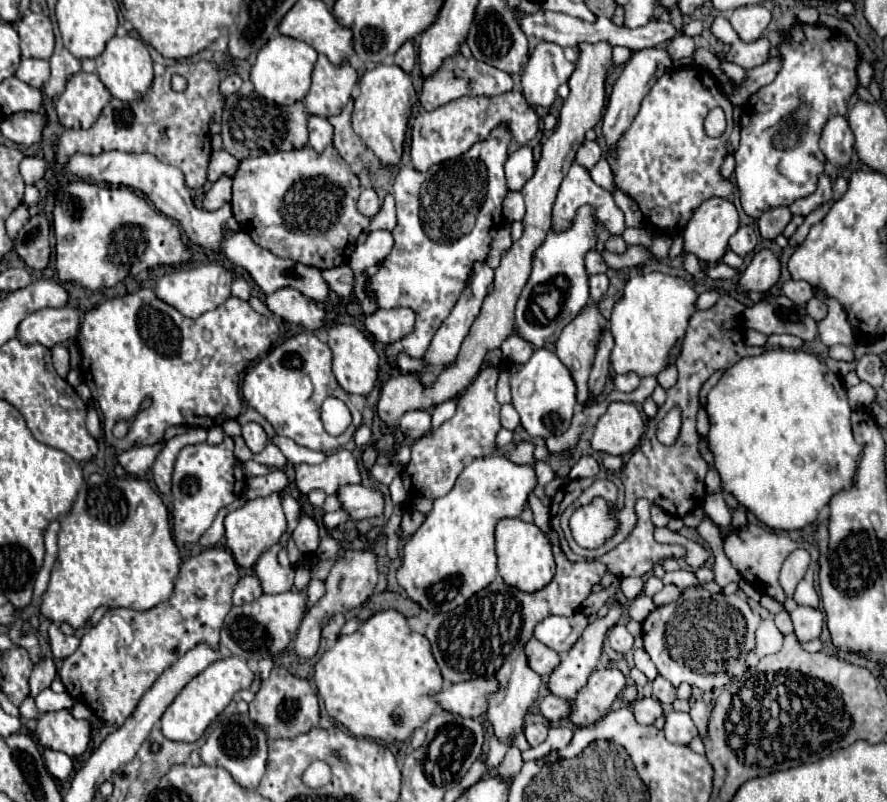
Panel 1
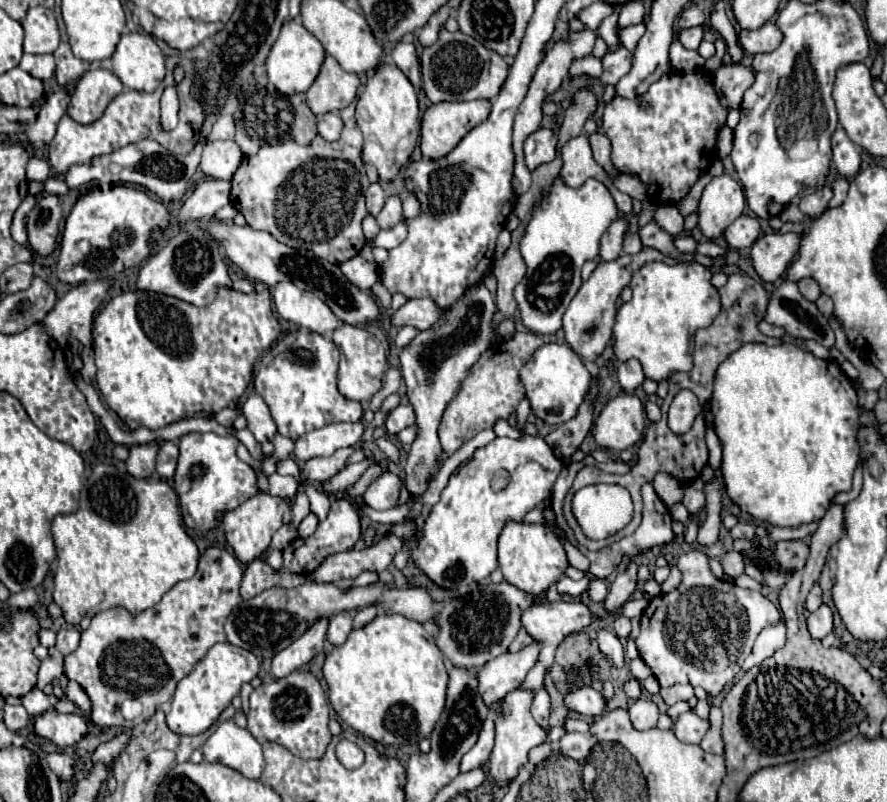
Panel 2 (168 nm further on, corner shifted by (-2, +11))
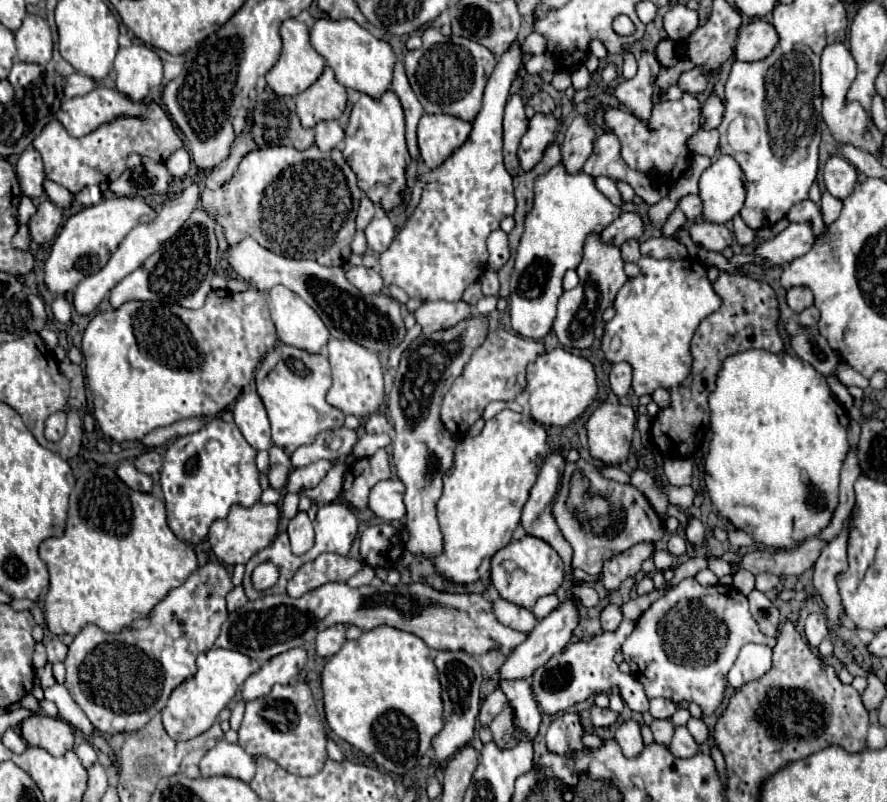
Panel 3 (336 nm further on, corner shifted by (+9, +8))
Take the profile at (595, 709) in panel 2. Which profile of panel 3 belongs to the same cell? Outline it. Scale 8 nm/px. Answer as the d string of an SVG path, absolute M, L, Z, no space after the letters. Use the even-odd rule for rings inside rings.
M596 705L590 707L590 721L592 721L592 725L596 725L596 727L608 727L608 725L612 725L616 719L618 719L618 715L612 713L610 709L600 709L600 707L596 707Z

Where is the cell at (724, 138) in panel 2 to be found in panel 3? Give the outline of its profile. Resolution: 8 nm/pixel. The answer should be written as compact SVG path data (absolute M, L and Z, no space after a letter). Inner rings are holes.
M710 93L706 103L702 105L702 129L714 129L720 125L724 113L724 103L716 93Z

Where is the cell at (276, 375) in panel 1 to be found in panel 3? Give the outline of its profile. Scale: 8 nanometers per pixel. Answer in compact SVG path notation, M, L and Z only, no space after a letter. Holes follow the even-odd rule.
M278 345L274 347L274 351L270 351L264 359L264 367L260 367L256 371L256 389L258 395L262 397L262 403L268 411L268 419L272 425L272 441L274 445L282 447L288 455L294 453L296 447L312 443L316 439L316 435L320 431L326 429L338 429L344 425L344 413L336 411L336 407L326 403L326 391L330 389L332 379L330 379L330 363L328 357L322 353L308 353L308 351L300 351L298 347L288 347L288 345Z

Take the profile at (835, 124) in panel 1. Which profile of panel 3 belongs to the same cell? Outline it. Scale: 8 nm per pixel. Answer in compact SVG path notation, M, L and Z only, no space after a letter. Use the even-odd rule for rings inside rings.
M830 155L824 167L824 183L828 193L838 199L844 199L852 193L856 185L856 169L844 157Z

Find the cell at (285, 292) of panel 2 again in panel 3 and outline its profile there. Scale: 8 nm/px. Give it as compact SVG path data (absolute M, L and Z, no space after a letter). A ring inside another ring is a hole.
M284 285L268 291L268 307L282 343L306 349L308 353L320 353L328 343L330 333L318 313Z

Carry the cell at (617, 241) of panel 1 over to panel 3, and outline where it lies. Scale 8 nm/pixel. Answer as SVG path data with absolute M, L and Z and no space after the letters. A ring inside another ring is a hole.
M630 239L628 243L624 243L624 245L620 247L620 251L622 251L622 259L624 259L624 261L634 261L634 263L638 263L640 251L638 251L638 241L636 241L636 239Z

